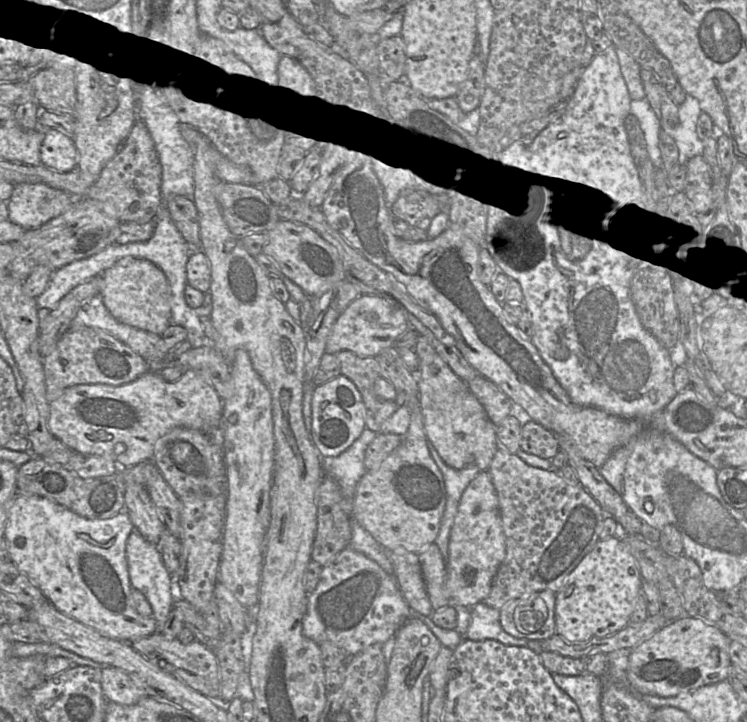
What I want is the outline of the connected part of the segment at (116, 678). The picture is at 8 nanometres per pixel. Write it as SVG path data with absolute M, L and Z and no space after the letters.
M107 667L101 670L101 687L108 702L132 705L148 697L125 671Z

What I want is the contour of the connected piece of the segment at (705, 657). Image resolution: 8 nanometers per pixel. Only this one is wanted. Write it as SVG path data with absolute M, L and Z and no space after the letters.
M684 613L631 650L629 681L643 693L671 697L726 680L731 666L729 644L730 638L716 626Z

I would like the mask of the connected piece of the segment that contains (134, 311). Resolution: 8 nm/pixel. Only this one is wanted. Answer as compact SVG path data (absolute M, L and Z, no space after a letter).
M124 257L101 274L100 296L105 307L118 321L162 335L171 322L171 291L165 273L146 259Z

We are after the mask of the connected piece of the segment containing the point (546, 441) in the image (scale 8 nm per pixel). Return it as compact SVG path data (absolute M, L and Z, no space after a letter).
M528 421L522 426L520 448L529 454L549 460L560 449L557 436L534 421Z

